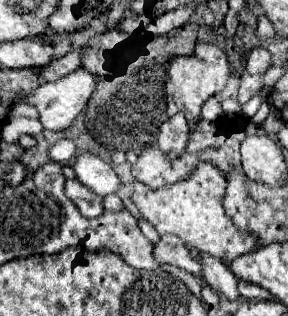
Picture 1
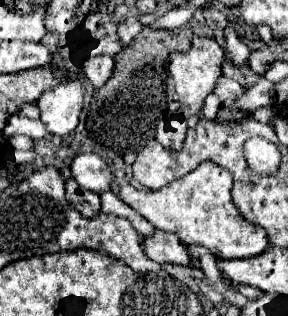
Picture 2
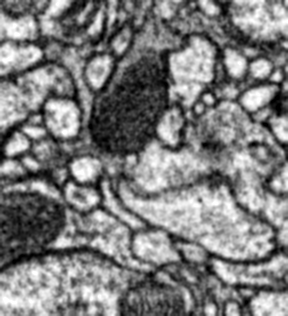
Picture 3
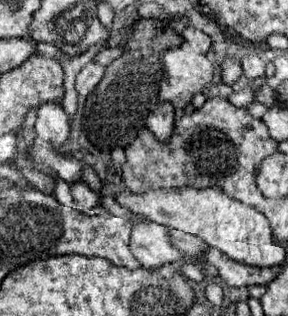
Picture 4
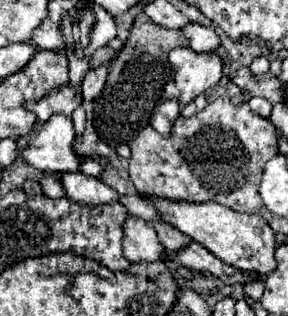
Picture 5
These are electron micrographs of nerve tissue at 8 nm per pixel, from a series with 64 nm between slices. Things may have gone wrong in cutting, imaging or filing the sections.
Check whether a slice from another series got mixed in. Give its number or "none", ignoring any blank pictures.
none

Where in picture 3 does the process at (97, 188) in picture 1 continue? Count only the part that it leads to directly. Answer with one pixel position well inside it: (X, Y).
(86, 171)

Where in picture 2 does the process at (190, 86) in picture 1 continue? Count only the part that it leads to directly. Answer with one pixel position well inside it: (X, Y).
(191, 76)

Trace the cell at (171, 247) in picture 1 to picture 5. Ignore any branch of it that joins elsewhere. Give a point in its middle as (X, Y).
(140, 242)

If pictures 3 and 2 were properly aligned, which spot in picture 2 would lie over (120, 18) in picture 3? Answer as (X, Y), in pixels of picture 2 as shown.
(121, 22)

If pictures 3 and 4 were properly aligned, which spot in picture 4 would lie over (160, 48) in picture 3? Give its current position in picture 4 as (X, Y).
(158, 51)

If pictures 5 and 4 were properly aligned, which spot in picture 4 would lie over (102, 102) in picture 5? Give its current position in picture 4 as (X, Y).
(96, 102)

